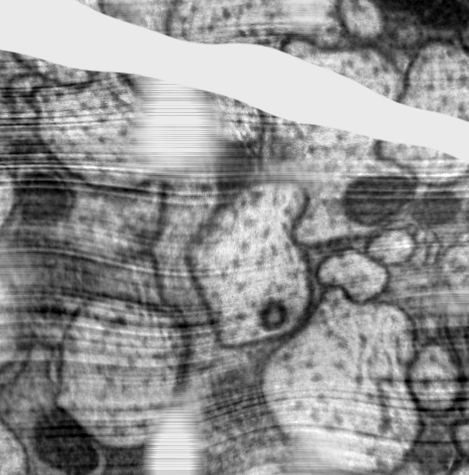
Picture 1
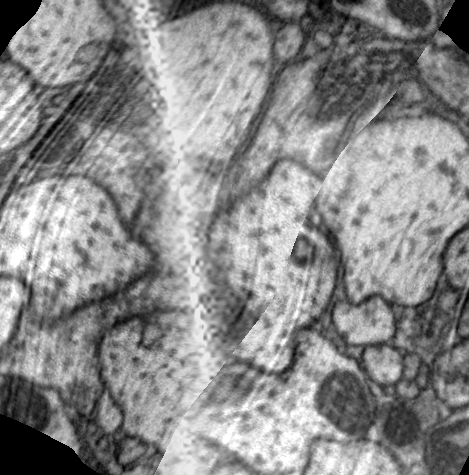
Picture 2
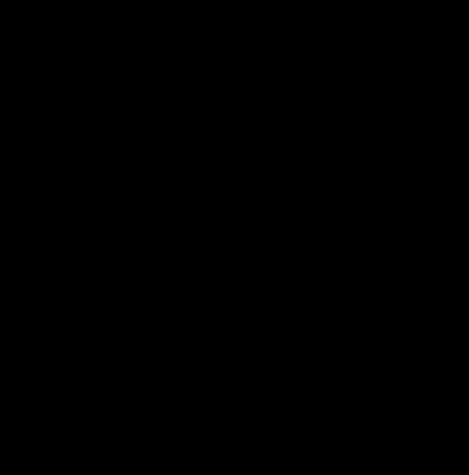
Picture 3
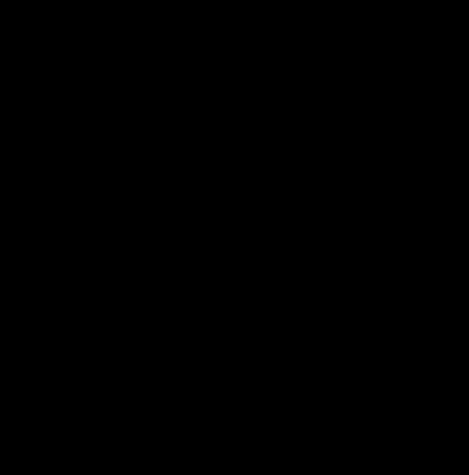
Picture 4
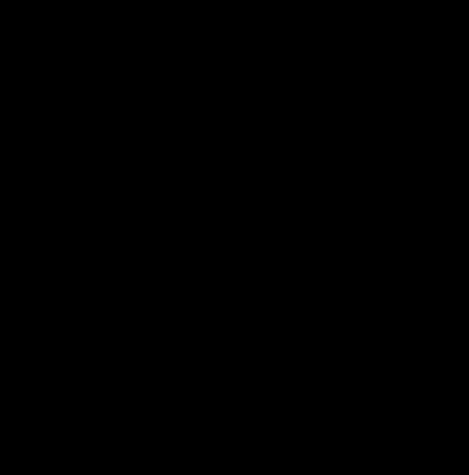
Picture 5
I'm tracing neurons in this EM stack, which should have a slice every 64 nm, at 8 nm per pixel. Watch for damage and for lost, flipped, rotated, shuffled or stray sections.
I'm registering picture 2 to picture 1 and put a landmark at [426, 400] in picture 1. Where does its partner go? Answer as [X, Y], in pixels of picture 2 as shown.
[467, 235]

